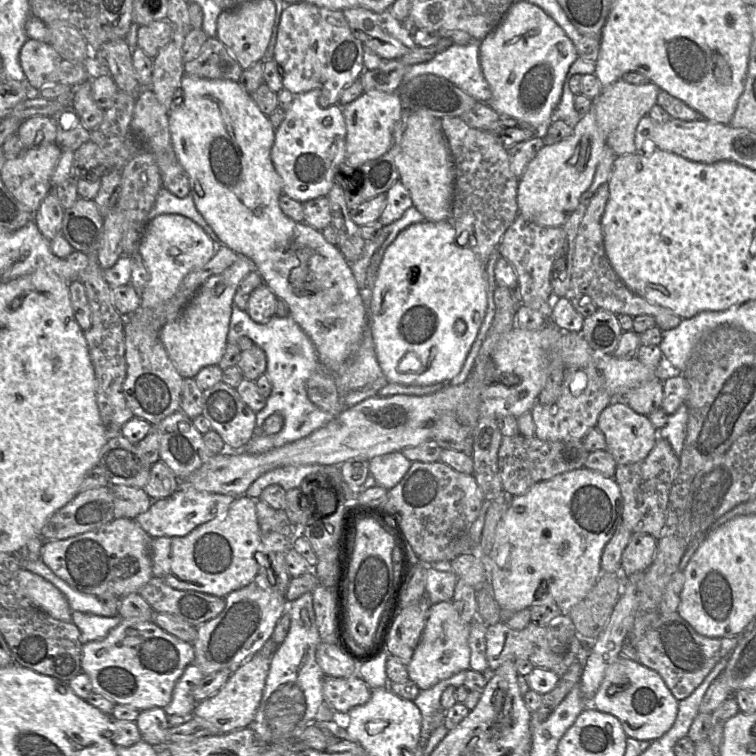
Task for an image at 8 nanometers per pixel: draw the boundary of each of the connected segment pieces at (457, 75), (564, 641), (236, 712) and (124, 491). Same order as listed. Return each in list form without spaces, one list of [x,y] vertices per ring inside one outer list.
[[[480,42],[452,44],[433,59],[409,67],[403,82],[423,74],[434,74],[449,80],[477,101],[488,102],[492,92],[480,65]]]
[[[563,613],[545,625],[538,625],[531,621],[522,630],[515,630],[502,622],[498,622],[489,626],[486,632],[486,660],[489,669],[495,671],[508,660],[526,659],[535,668],[556,671],[559,674],[560,662],[575,635],[578,634],[572,620]]]
[[[254,654],[232,671],[225,684],[211,697],[196,704],[192,715],[207,722],[216,734],[225,734],[247,728],[259,707],[270,658]]]
[[[109,485],[113,494],[115,518],[135,519],[150,508],[153,500],[141,488]]]

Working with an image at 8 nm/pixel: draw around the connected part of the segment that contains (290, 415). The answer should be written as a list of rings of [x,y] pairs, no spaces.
[[[233,304],[227,340],[230,343],[237,343],[242,336],[249,337],[254,344],[259,346],[265,352],[266,374],[272,387],[270,395],[266,398],[265,406],[256,413],[256,427],[260,428],[265,420],[273,413],[280,414],[283,417],[283,425],[277,433],[271,435],[259,435],[256,433],[255,429],[254,436],[244,447],[244,450],[240,451],[245,451],[250,454],[258,454],[273,448],[281,447],[287,443],[291,443],[310,435],[315,430],[325,426],[335,416],[320,409],[308,398],[306,382],[310,375],[320,370],[325,372],[328,371],[320,363],[312,341],[290,315],[286,317],[278,317],[274,315],[267,323],[257,323],[249,316],[247,311],[241,310]]]

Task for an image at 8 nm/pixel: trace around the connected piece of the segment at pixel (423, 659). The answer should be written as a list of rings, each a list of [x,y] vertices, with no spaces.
[[[452,601],[432,604],[420,641],[406,666],[408,679],[420,690],[426,690],[444,679],[470,669],[470,624],[462,620]]]

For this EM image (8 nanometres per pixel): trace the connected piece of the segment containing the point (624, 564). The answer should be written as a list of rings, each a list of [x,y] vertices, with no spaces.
[[[633,533],[621,556],[620,571],[624,577],[646,571],[656,553],[657,540],[649,534]]]

